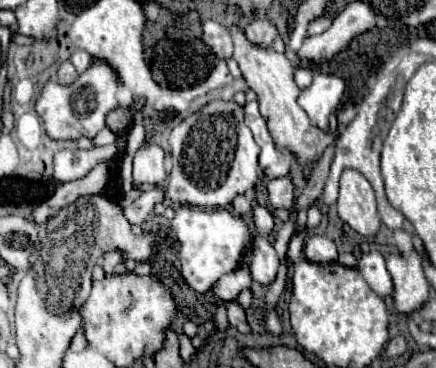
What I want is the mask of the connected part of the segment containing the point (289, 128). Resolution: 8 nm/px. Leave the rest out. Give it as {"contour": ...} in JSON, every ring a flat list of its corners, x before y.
{"contour":[[230,26,230,32,232,32,232,38,234,38,234,60,238,62,246,84,258,96,260,114,264,116,264,120,268,124,268,130,270,130,270,136,274,138,276,148,290,150,302,168,306,168,310,164,314,166,320,160,320,156,326,150,326,146,330,146,334,142,334,136,324,132,324,130,320,130,318,126,310,124,306,112,298,106,296,98,300,94,300,88,294,84,294,68,292,68,292,64,286,60,284,54,252,46,246,40,246,36,244,36,244,32,240,28]]}

